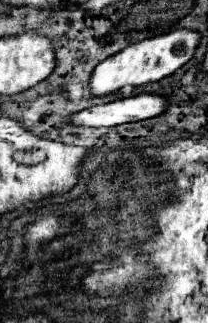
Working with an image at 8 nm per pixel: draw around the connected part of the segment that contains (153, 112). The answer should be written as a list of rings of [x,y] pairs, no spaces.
[[[134,95],[116,99],[112,103],[94,105],[90,109],[78,111],[68,119],[68,125],[74,127],[116,127],[130,121],[142,121],[160,115],[166,109],[166,103],[160,95]]]

